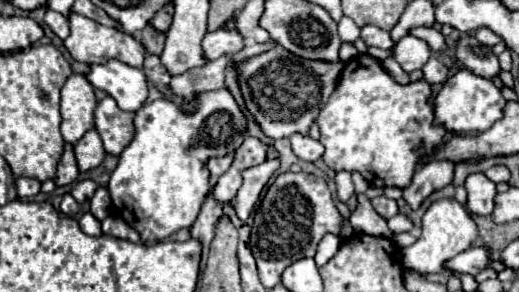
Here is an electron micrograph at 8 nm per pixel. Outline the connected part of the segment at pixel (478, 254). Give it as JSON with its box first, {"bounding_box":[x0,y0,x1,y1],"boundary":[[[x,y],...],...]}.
{"bounding_box":[444,247,490,275],"boundary":[[[470,247],[462,253],[458,253],[456,257],[448,259],[444,263],[444,269],[448,273],[470,273],[470,275],[476,275],[480,273],[486,265],[490,265],[490,259],[488,259],[488,251],[484,247]]]}

